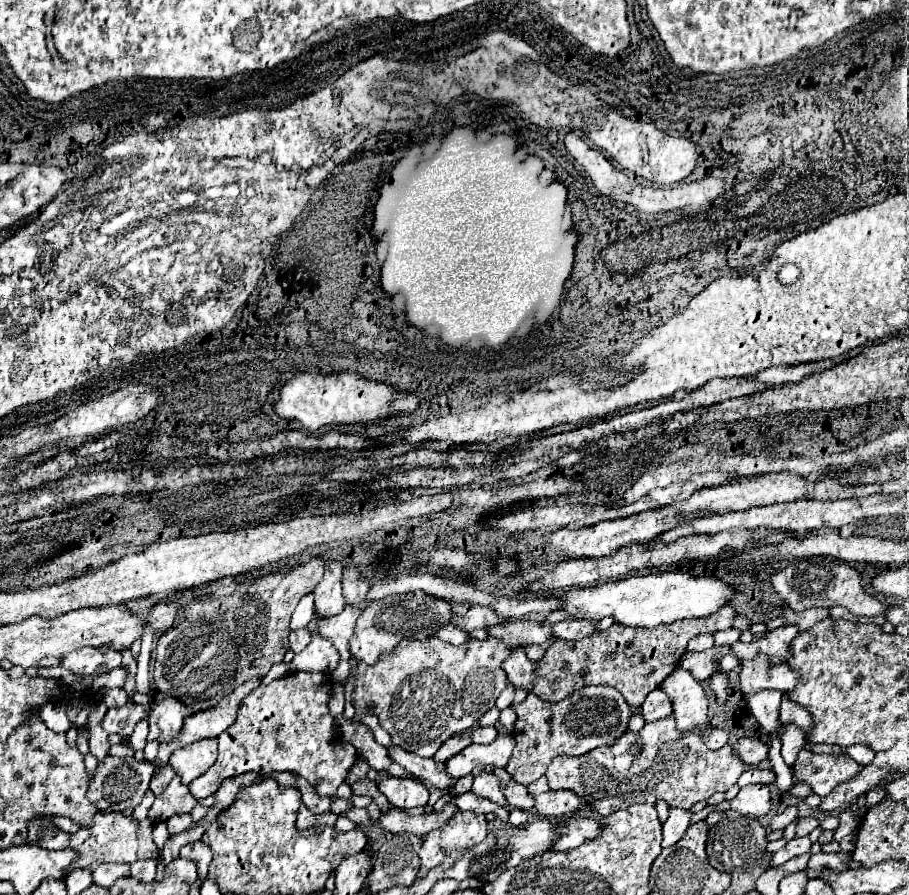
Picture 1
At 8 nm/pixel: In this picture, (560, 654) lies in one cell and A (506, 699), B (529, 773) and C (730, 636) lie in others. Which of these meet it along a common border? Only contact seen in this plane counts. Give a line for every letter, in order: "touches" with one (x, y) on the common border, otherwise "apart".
A: apart
B: touches (584, 687)
C: touches (722, 629)

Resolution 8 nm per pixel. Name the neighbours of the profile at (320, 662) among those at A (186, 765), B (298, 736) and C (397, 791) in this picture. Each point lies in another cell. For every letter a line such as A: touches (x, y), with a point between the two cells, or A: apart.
A: apart
B: touches (311, 671)
C: apart

